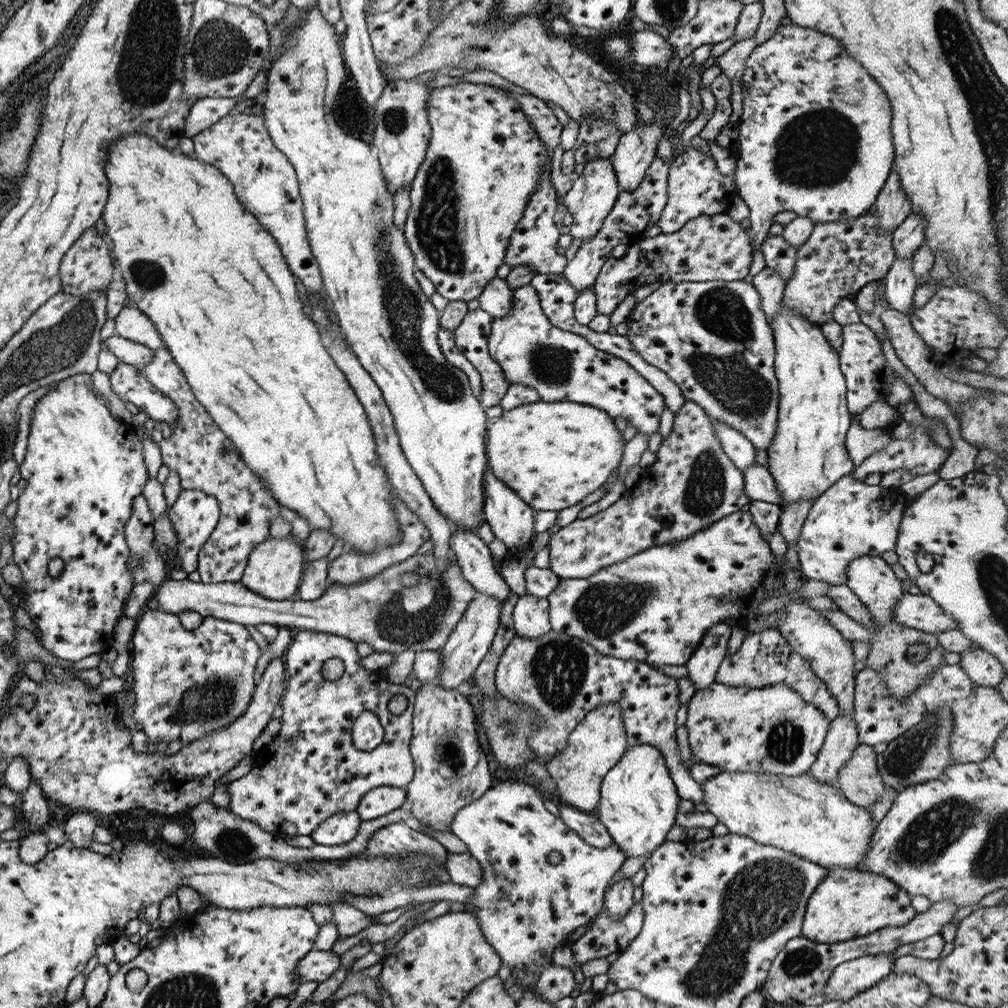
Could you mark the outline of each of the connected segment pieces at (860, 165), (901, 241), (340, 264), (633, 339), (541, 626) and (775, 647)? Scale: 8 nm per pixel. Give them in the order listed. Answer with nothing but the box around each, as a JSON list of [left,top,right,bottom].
[[734,24,894,250],[892,214,926,257],[261,3,487,531],[624,279,778,450],[511,593,551,639],[714,628,840,721]]

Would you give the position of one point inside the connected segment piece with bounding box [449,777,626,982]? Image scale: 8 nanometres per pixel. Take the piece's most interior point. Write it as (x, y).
(528, 901)

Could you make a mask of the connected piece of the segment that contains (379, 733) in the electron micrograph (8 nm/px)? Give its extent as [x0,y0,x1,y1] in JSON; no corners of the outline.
[351,711,384,751]

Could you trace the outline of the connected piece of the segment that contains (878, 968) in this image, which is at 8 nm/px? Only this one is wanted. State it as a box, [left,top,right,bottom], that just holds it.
[822,952,894,1002]

